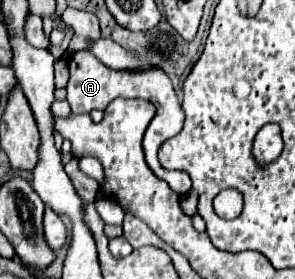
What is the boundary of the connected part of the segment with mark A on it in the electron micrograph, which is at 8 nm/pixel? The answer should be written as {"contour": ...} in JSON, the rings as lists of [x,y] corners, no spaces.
{"contour":[[[76,51],[74,55],[70,55],[68,67],[70,67],[70,81],[66,85],[66,91],[68,91],[68,103],[72,107],[72,113],[90,113],[92,109],[106,109],[108,103],[114,101],[116,97],[142,97],[142,99],[148,99],[150,103],[156,105],[156,115],[147,127],[142,141],[148,167],[160,179],[164,179],[178,195],[188,193],[190,185],[192,185],[188,173],[164,169],[158,161],[158,147],[166,139],[180,133],[180,129],[184,125],[184,111],[182,111],[180,101],[174,93],[170,77],[160,67],[158,69],[156,67],[144,67],[144,69],[136,69],[136,71],[116,71],[116,69],[106,67],[102,61],[98,61],[90,51]]]}

